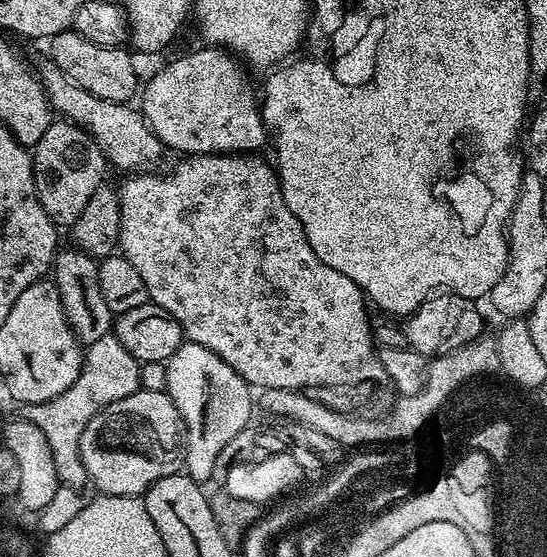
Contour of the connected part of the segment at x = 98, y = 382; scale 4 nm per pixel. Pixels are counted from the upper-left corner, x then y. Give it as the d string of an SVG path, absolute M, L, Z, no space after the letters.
M108 333L96 340L96 344L85 347L82 371L80 376L76 376L76 384L72 384L68 392L60 392L60 396L47 402L31 402L25 407L25 421L36 424L36 428L44 432L44 440L48 440L58 477L58 487L56 492L52 492L52 500L48 500L46 507L37 515L43 535L60 532L64 524L69 524L75 516L80 516L80 512L84 512L89 504L92 487L88 472L80 460L80 436L84 428L88 428L88 420L92 420L96 412L108 408L108 404L116 404L116 400L124 400L124 396L132 396L132 392L140 388L139 365L132 352L128 352L128 348L124 348L124 344L120 344L113 333Z

